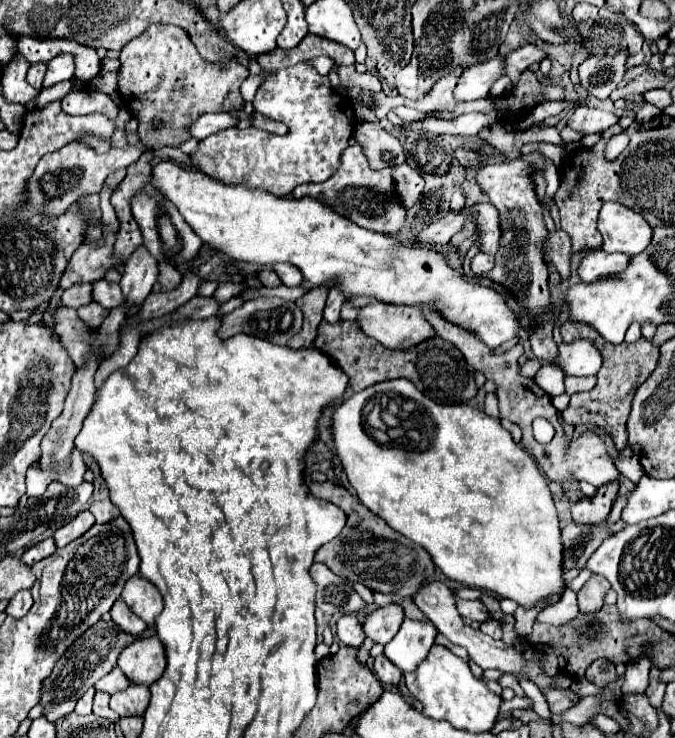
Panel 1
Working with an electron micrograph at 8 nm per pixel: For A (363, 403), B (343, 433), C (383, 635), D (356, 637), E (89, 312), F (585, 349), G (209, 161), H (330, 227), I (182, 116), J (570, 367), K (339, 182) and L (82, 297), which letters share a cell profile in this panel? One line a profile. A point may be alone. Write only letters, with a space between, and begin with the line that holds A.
A B
C
D
E
F J
G
H
I
K
L

